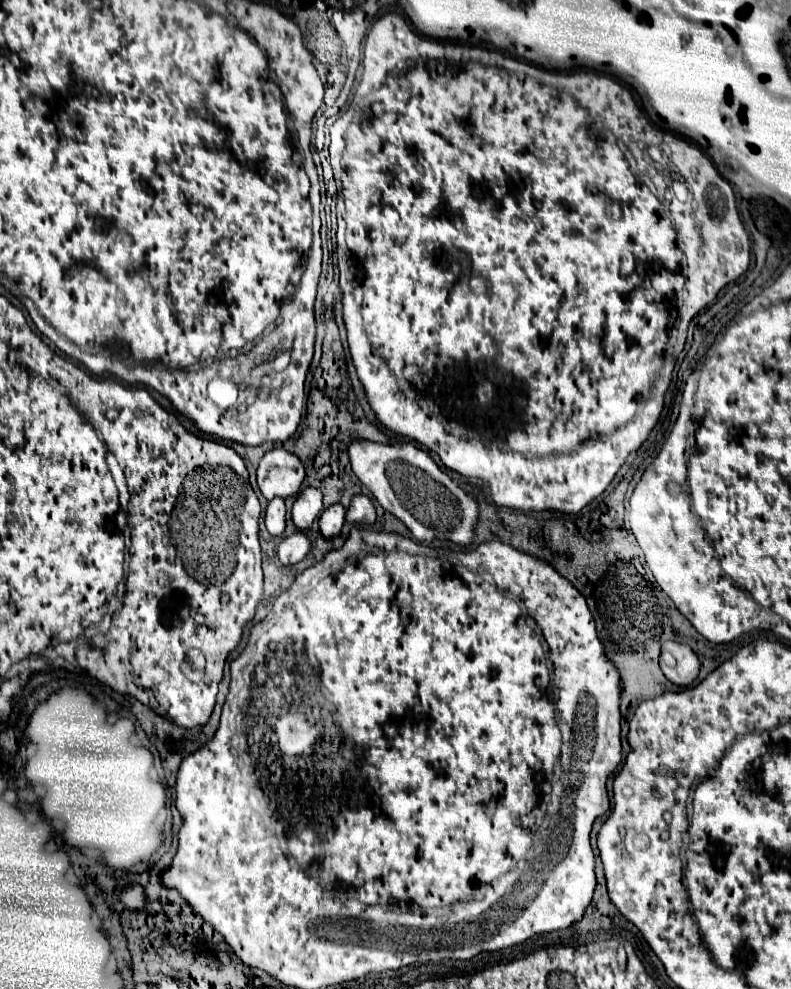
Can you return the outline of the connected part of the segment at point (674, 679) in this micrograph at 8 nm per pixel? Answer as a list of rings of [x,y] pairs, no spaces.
[[[666,642],[662,644],[660,668],[672,684],[686,688],[696,680],[700,670],[700,660],[690,646],[678,642]]]

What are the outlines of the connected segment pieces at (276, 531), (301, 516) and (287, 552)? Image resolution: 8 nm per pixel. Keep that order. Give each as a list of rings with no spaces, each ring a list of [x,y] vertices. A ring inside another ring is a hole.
[[[274,498],[268,504],[266,514],[264,514],[264,524],[266,524],[266,530],[272,536],[280,536],[284,532],[284,526],[286,526],[286,506],[284,506],[282,498]]]
[[[308,486],[302,490],[292,506],[292,522],[298,530],[310,530],[318,514],[322,512],[322,494],[320,490]]]
[[[294,532],[292,536],[286,536],[278,546],[278,558],[284,566],[298,564],[310,550],[310,540],[304,532]]]

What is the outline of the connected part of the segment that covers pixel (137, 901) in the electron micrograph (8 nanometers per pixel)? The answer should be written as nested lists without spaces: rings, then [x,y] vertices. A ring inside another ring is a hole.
[[[132,886],[122,894],[122,904],[126,904],[132,910],[140,910],[144,906],[144,894],[140,886]]]

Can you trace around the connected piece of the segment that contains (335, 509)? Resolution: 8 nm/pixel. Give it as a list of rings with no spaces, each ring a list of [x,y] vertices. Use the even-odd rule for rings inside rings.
[[[334,504],[334,506],[326,508],[320,516],[320,522],[318,522],[320,524],[320,534],[326,540],[332,540],[334,536],[338,536],[342,526],[344,526],[344,516],[346,516],[346,512],[340,504]]]

